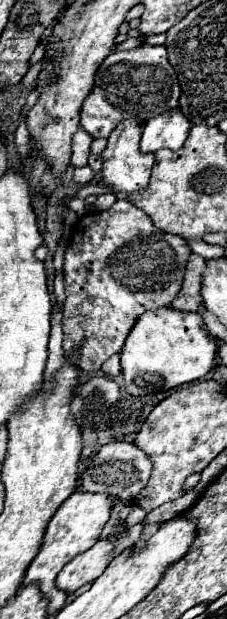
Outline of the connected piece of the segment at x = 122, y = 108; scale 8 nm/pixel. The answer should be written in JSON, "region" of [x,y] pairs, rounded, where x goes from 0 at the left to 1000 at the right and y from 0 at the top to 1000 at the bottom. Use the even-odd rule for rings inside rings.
{"region":[[[621,69],[568,82],[498,82],[427,111],[419,141],[357,176],[357,205],[410,225],[471,225],[480,215],[551,192],[639,199],[700,183],[771,176],[789,150],[780,118],[736,99],[736,82],[718,73]]]}

